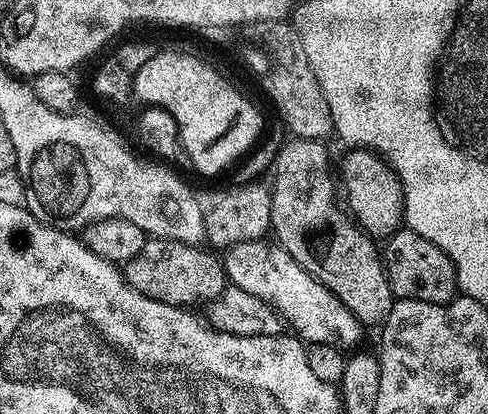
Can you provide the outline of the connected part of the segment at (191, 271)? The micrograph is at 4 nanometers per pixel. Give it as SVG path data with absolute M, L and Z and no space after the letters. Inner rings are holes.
M149 237L142 252L138 252L129 262L123 263L125 283L130 288L142 292L142 296L150 296L171 306L192 308L195 307L196 301L206 304L224 290L226 275L223 261L211 249L199 250L200 248L191 242Z

